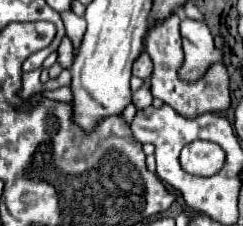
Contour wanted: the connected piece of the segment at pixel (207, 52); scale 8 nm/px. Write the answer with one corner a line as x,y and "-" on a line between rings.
183,20
181,22
181,38
185,50
185,62
179,68
179,78
197,82
203,74
207,74
209,66
223,62
223,52
215,48
213,36
203,22

